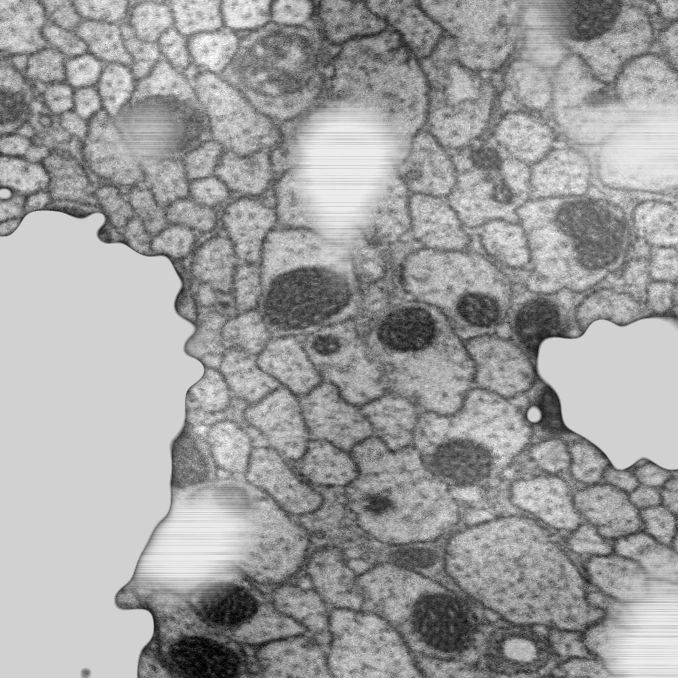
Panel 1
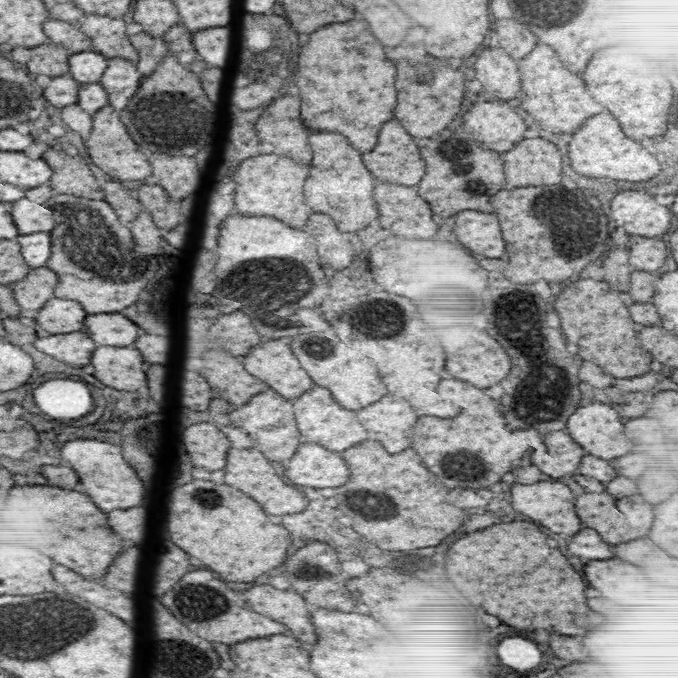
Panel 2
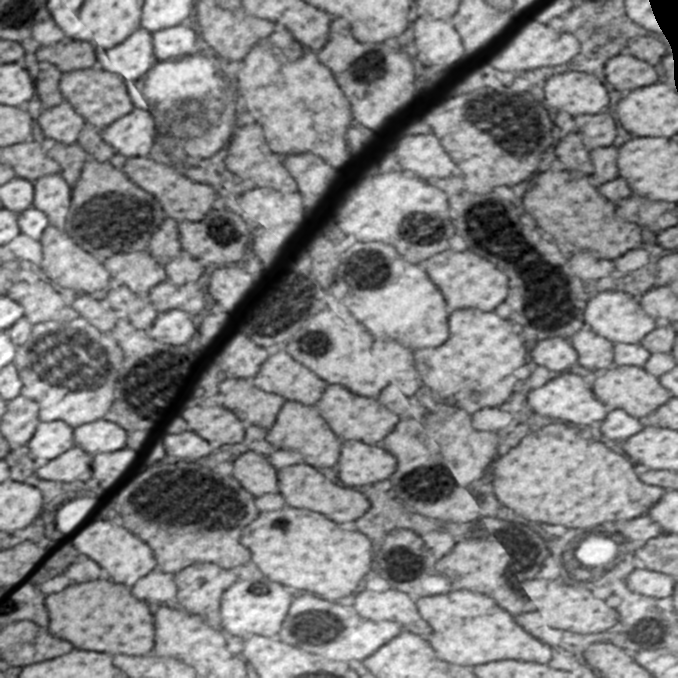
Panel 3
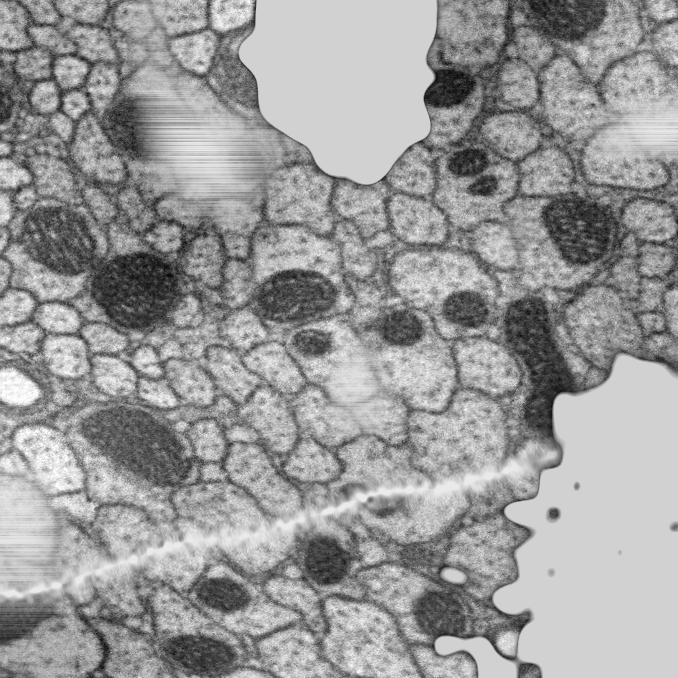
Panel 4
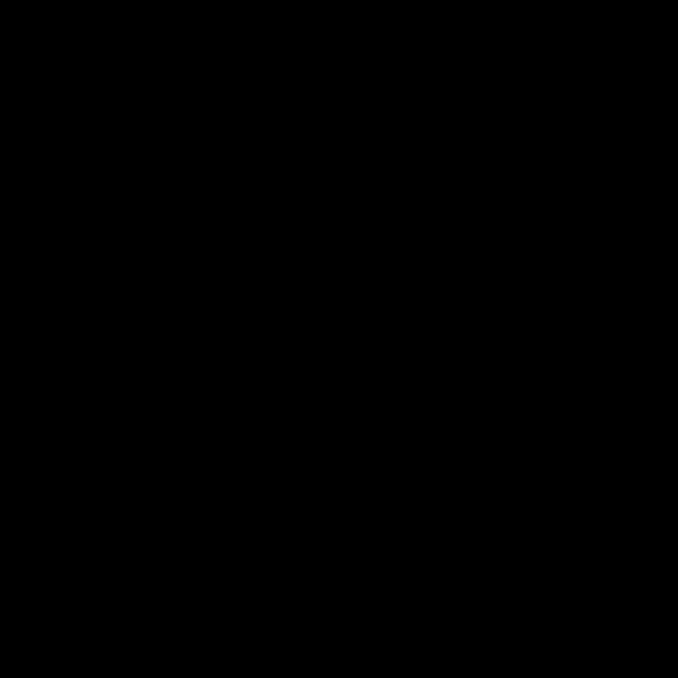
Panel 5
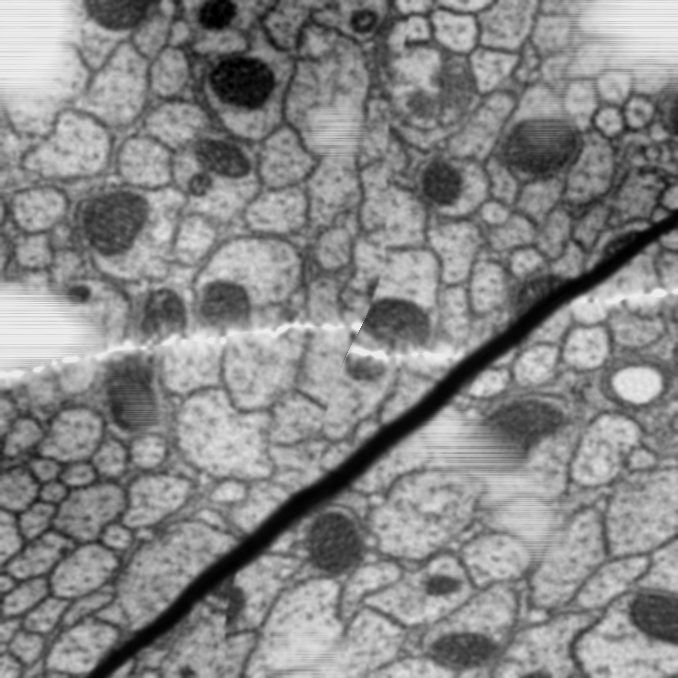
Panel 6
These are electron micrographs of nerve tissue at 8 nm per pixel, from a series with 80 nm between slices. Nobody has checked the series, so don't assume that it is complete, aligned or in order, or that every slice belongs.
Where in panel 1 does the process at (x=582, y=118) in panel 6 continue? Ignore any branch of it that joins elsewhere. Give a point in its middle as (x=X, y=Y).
(x=116, y=85)

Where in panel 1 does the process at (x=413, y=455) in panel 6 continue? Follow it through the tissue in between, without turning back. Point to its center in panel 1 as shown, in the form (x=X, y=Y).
(x=266, y=469)

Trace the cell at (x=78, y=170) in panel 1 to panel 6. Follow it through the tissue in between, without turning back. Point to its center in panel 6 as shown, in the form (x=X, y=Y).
(x=637, y=195)

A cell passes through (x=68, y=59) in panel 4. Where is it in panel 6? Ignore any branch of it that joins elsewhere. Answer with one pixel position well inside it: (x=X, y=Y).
(x=614, y=88)

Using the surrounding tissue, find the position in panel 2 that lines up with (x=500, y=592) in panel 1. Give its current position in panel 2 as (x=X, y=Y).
(x=504, y=598)

